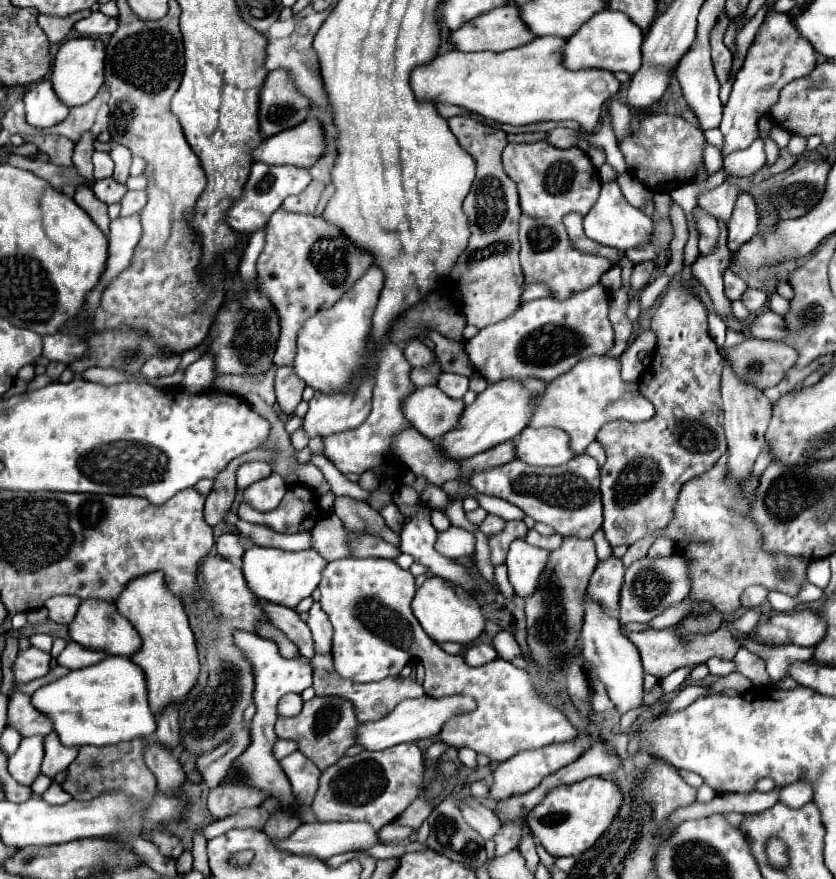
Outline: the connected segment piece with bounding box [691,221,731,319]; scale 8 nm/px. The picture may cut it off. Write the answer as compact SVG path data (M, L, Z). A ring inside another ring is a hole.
M719 221L719 239L715 249L709 255L699 255L691 265L691 273L709 291L713 305L723 319L729 317L729 299L723 295L723 273L729 267L729 261L731 251L727 249L727 229L723 221Z

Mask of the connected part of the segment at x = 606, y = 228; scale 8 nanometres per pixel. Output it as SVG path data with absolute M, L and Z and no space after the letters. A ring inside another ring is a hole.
M607 181L601 185L601 191L595 207L591 209L591 213L585 215L585 233L589 239L607 245L607 247L615 247L619 251L627 251L633 247L639 247L641 243L651 239L651 231L653 231L653 221L651 217L643 215L637 207L629 205L627 199L623 197L617 181Z

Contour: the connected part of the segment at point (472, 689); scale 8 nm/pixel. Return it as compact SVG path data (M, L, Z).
M337 559L329 561L321 573L321 609L327 613L329 623L333 625L333 669L341 679L353 683L371 683L385 677L395 677L399 671L413 659L423 661L425 665L425 695L427 697L449 697L449 695L467 695L473 697L477 707L469 713L451 717L439 731L439 739L455 749L469 747L475 753L487 755L491 761L507 761L519 751L539 749L555 743L569 743L579 737L579 731L569 723L569 719L551 703L543 701L537 695L535 683L531 681L525 669L511 665L509 661L491 661L483 667L469 667L461 655L445 653L435 641L431 641L419 621L411 611L411 601L415 595L415 583L409 571L403 571L395 561L387 559Z

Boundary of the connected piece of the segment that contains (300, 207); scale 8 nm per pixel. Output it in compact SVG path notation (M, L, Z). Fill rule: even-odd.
M311 181L307 185L307 189L295 197L287 197L283 201L283 209L289 211L289 213L301 213L301 215L309 215L315 211L317 207L317 201L321 197L321 191L323 191L323 183L319 181Z

